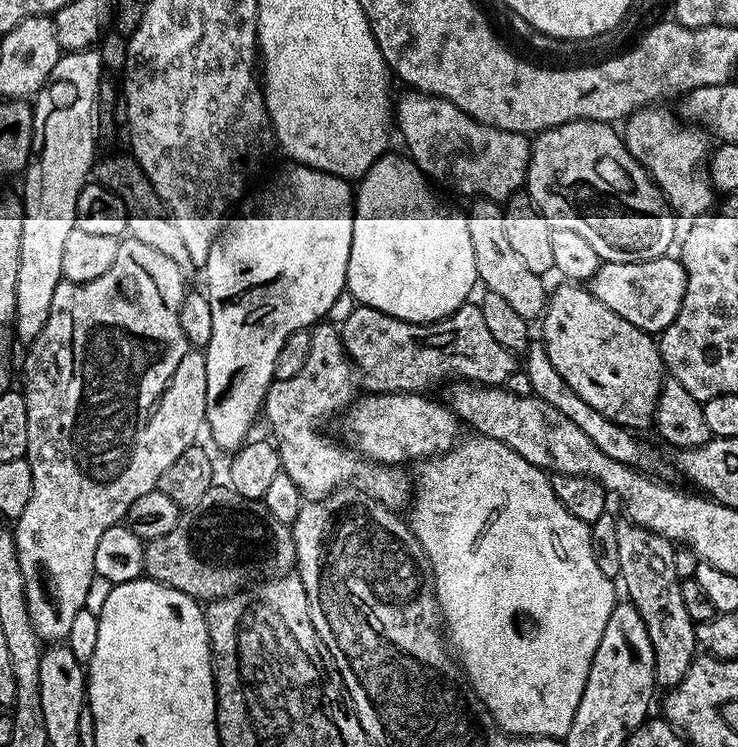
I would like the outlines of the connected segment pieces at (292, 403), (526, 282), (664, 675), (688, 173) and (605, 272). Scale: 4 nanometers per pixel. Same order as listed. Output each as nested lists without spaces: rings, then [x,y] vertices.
[[[313,324],[307,336],[308,353],[300,369],[293,376],[281,375],[273,380],[264,395],[262,412],[265,417],[268,415],[271,435],[279,444],[281,469],[294,478],[294,486],[308,500],[321,500],[338,488],[355,486],[390,509],[407,509],[414,495],[414,484],[403,467],[369,462],[343,443],[331,444],[320,433],[335,412],[343,413],[357,399],[358,380],[337,325]]]
[[[477,199],[472,209],[466,212],[470,226],[470,242],[474,245],[474,266],[481,285],[489,292],[499,294],[522,318],[536,322],[543,317],[548,307],[549,289],[544,289],[545,277],[534,274],[522,263],[522,258],[510,247],[506,234],[505,209],[495,200]]]
[[[627,518],[617,519],[616,525],[618,526],[618,563],[620,563],[620,565],[622,565],[622,570],[620,571],[620,575],[618,577],[619,583],[622,585],[622,588],[623,588],[622,583],[624,583],[624,588],[626,591],[628,591],[627,599],[630,601],[630,603],[632,603],[632,605],[634,607],[636,607],[636,609],[638,610],[638,614],[642,614],[642,622],[646,622],[646,630],[650,634],[650,646],[654,646],[654,670],[656,671],[657,685],[659,685],[659,687],[661,689],[671,690],[671,689],[675,688],[675,686],[678,682],[682,682],[682,678],[686,674],[686,670],[690,670],[690,666],[692,665],[693,660],[695,660],[698,655],[698,645],[696,643],[696,624],[690,618],[690,614],[686,614],[686,602],[682,602],[682,594],[680,593],[680,580],[677,579],[676,572],[675,572],[675,556],[677,554],[677,549],[674,547],[672,541],[667,540],[666,538],[662,538],[658,534],[654,534],[653,532],[651,532],[650,530],[646,530],[645,528],[639,528],[637,526],[637,524],[632,523],[632,521]]]
[[[664,106],[642,108],[627,117],[623,125],[625,128],[622,128],[624,145],[658,185],[673,213],[681,217],[699,218],[711,209],[708,207],[712,204],[712,196],[714,197],[714,189],[702,171],[702,165],[710,152],[709,137],[699,127],[687,128],[686,125],[679,124],[666,109],[660,107]]]
[[[671,255],[640,263],[605,261],[590,282],[590,291],[600,302],[651,336],[663,332],[677,317],[682,298],[685,297],[685,288],[685,268],[677,257]]]

